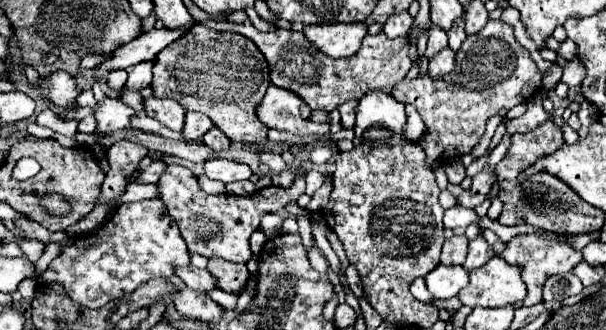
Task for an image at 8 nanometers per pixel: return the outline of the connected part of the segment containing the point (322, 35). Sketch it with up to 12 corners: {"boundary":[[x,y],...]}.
{"boundary":[[365,24],[305,26],[319,52],[347,58],[359,52]]}

